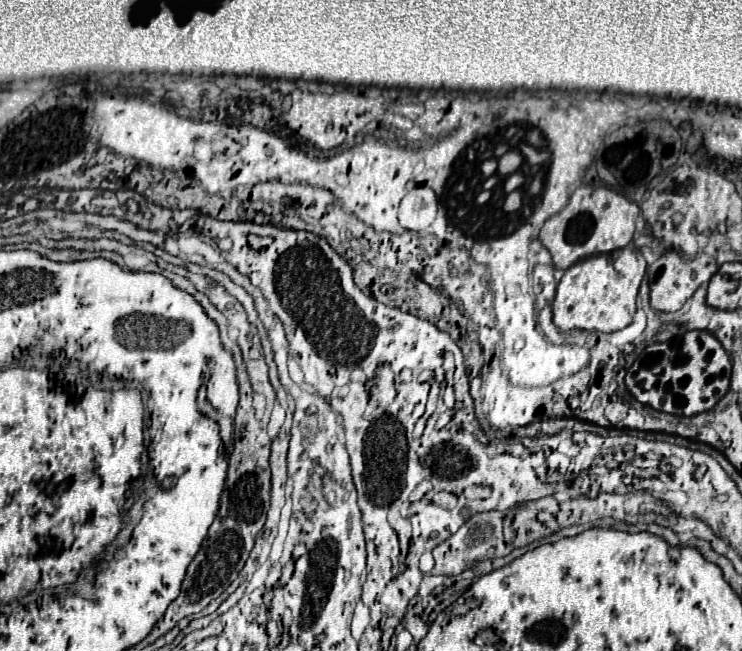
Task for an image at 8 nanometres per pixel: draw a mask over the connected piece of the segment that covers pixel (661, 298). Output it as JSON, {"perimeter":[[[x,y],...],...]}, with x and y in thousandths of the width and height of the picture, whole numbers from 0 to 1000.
{"perimeter":[[[914,384],[895,387],[873,415],[876,433],[876,467],[892,479],[911,479],[922,470],[922,464],[943,442],[943,436],[954,433],[968,418],[968,402],[960,393],[943,393],[935,399],[922,399]]]}

